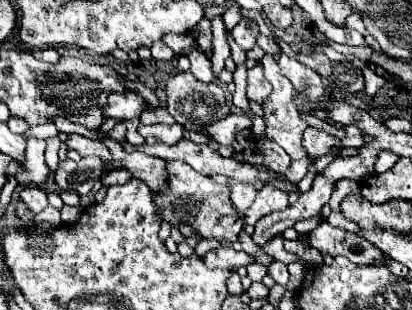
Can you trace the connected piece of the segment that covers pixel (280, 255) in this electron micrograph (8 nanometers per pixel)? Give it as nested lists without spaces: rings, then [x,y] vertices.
[[[276,236],[276,238],[274,238],[274,240],[270,240],[270,244],[266,244],[262,250],[264,250],[268,256],[272,256],[272,258],[276,258],[276,260],[284,262],[284,264],[290,264],[290,262],[302,262],[298,256],[294,256],[294,254],[290,254],[290,252],[286,252],[282,242],[284,242],[284,238],[282,238],[282,236]]]

